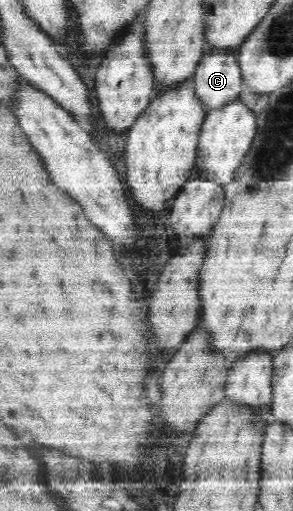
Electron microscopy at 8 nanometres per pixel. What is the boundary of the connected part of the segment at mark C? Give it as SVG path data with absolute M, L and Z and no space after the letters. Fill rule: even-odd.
M238 45L208 47L198 61L195 73L195 90L198 97L210 109L224 103L232 103L239 97L244 86L243 73L239 64Z

